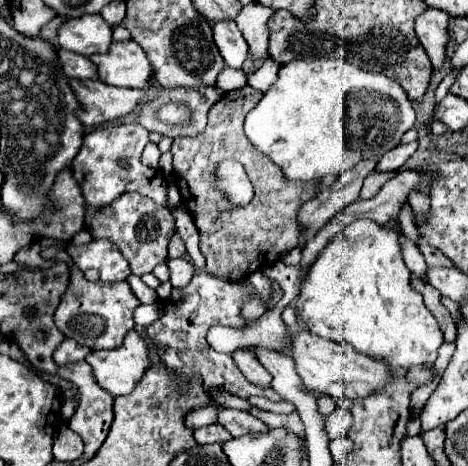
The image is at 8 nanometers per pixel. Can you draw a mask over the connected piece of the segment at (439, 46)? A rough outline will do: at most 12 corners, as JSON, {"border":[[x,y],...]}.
{"border":[[430,7],[414,23],[434,69],[446,59],[446,11]]}

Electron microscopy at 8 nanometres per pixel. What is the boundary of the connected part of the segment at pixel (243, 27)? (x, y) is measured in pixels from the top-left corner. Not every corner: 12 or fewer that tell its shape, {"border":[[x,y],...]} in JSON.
{"border":[[258,1],[234,19],[252,59],[268,55],[268,19],[276,11]]}

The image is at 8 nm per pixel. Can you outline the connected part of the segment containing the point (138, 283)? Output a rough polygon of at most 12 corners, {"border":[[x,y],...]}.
{"border":[[130,275],[132,291],[142,303],[158,301],[156,291],[140,279]]}

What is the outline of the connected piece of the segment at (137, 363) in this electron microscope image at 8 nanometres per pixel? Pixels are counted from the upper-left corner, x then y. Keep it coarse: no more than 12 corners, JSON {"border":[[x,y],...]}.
{"border":[[128,331],[118,349],[84,361],[114,397],[136,387],[148,369],[148,345]]}

